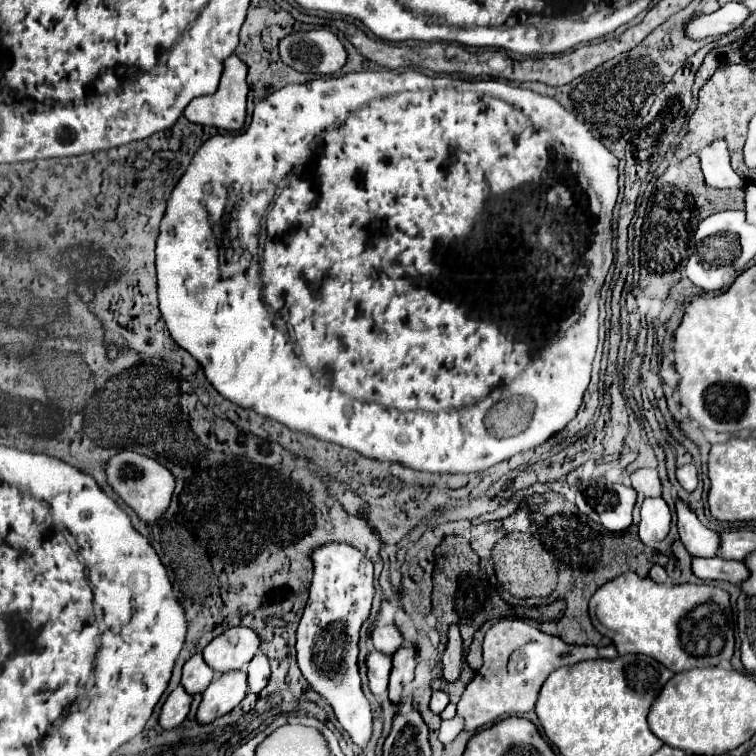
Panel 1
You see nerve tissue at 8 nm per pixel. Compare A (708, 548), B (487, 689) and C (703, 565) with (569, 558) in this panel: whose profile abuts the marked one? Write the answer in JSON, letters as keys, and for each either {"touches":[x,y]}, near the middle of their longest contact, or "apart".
{"A":"apart","B":{"touches":[577,644]},"C":"apart"}

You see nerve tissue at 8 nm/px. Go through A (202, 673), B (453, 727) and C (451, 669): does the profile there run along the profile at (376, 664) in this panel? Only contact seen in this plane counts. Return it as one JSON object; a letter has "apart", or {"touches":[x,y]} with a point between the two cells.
{"A":"apart","B":"apart","C":"apart"}

